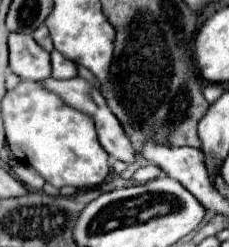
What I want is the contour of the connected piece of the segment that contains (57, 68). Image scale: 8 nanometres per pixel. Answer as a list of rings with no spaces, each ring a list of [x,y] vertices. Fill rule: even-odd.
[[[52,51],[52,77],[54,79],[72,79],[78,75],[76,63],[68,61],[62,53]]]

